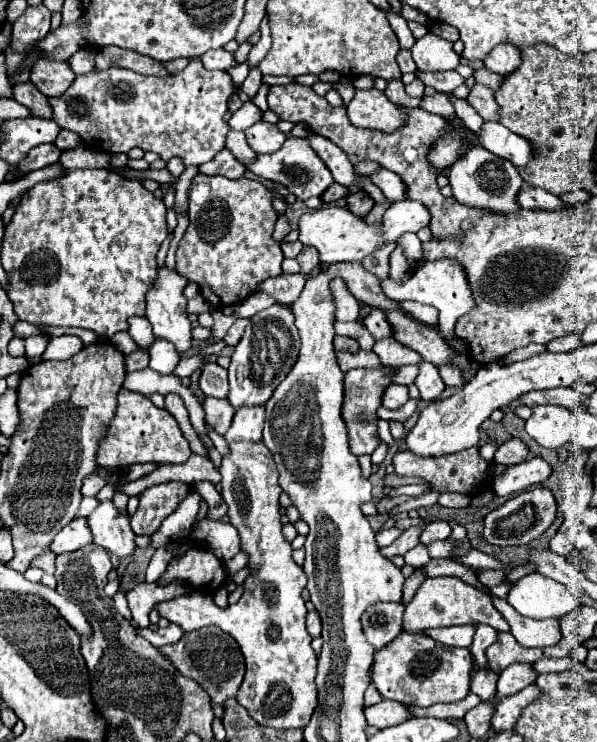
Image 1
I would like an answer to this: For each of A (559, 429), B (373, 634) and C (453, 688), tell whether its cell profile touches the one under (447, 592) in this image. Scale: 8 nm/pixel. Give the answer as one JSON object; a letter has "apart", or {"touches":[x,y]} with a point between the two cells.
{"A":"apart","B":{"touches":[402,618]},"C":{"touches":[413,632]}}

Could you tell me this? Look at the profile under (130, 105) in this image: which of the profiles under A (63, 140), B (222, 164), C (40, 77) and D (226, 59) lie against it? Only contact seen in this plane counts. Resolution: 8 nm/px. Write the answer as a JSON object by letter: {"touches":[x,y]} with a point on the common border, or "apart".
{"A":{"touches":[74,134]},"B":{"touches":[212,157]},"C":{"touches":[65,90]},"D":{"touches":[210,69]}}

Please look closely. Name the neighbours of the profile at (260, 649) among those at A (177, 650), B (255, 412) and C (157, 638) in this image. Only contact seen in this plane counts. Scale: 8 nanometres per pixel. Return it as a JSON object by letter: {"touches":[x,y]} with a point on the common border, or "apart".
{"A":{"touches":[235,641]},"B":{"touches":[244,440]},"C":{"touches":[178,625]}}

